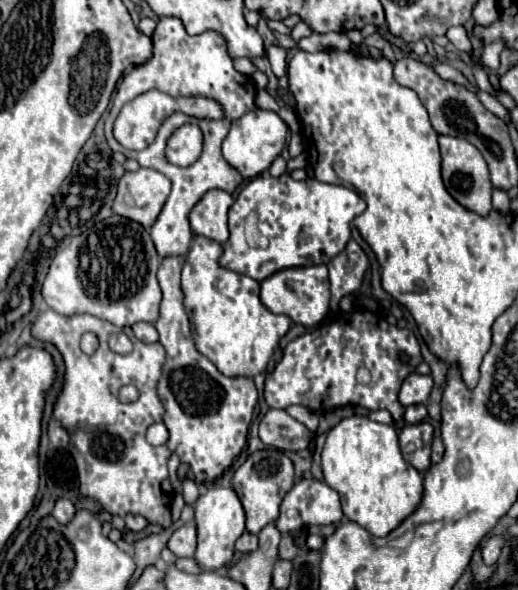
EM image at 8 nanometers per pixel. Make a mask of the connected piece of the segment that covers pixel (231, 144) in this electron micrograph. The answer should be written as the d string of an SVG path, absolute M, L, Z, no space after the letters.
M258 108L232 122L232 128L222 144L222 156L234 170L242 174L244 180L252 180L262 172L270 170L274 158L284 150L286 138L288 138L288 126L284 124L284 120L276 112Z

